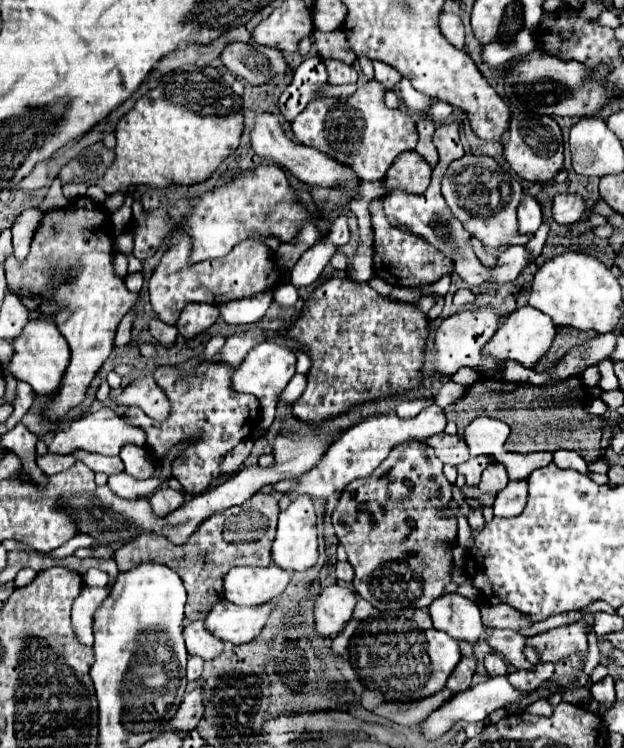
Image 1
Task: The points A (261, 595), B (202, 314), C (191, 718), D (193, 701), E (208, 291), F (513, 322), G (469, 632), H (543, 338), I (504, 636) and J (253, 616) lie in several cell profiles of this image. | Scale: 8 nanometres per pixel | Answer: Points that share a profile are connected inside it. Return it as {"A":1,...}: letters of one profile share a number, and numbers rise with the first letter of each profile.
{"A":1,"B":2,"C":3,"D":3,"E":4,"F":5,"G":6,"H":5,"I":7,"J":8}

